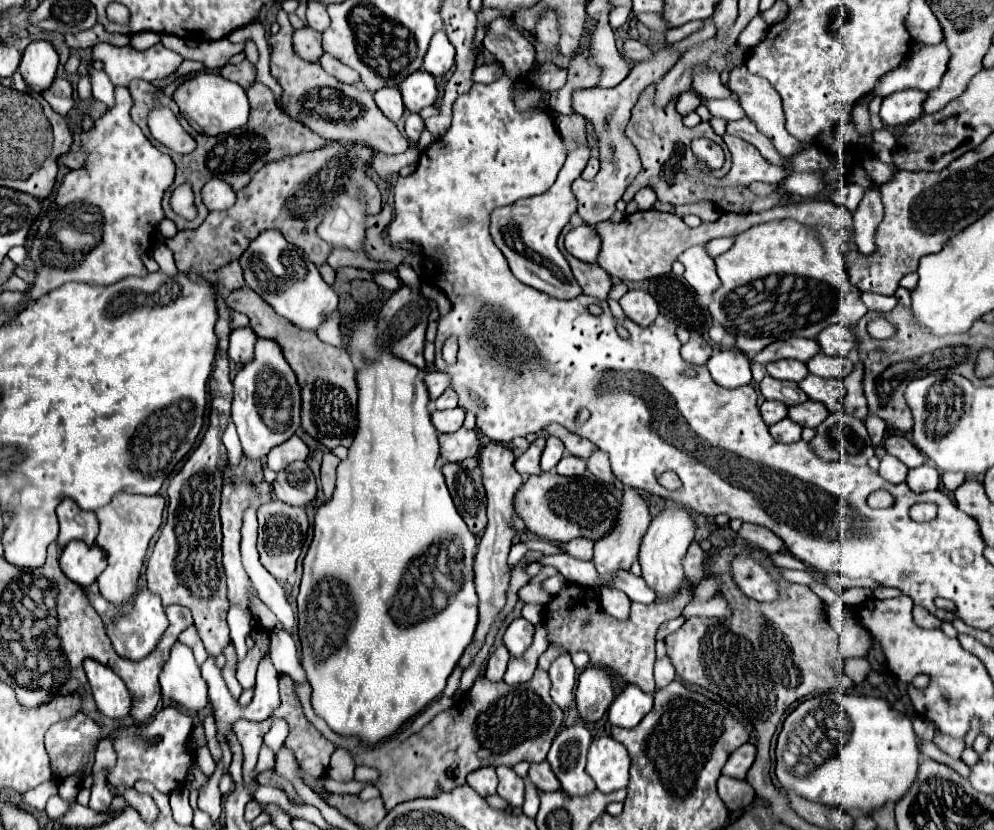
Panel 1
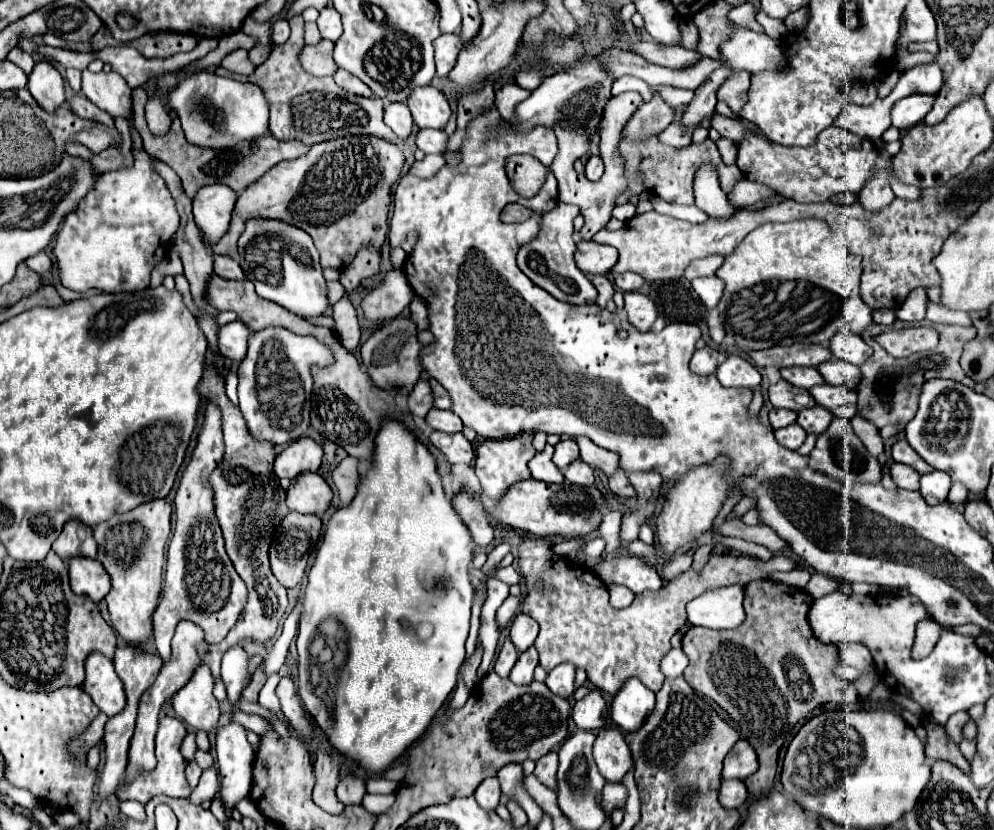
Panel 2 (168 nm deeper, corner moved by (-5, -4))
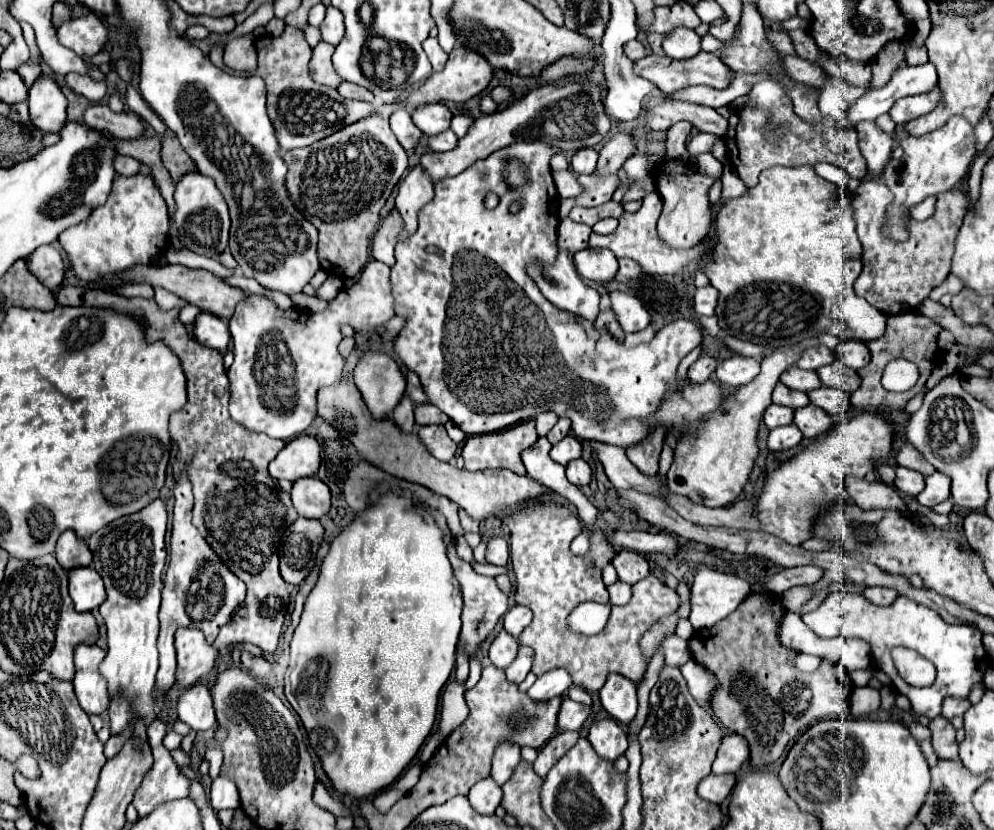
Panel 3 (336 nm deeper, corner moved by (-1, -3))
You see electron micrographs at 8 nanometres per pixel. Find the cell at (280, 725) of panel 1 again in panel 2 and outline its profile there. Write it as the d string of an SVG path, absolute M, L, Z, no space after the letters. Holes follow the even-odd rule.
M273 674L273 676L269 676L269 678L267 678L265 686L263 686L263 688L261 688L261 692L259 692L259 704L261 704L263 708L267 708L271 714L275 714L275 716L283 718L281 704L279 704L279 698L277 698L277 694L275 694L279 680L281 680L281 678L279 678L279 674Z

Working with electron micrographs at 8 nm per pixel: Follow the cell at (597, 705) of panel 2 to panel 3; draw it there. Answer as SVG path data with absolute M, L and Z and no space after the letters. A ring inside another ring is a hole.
M563 697L561 711L557 715L557 727L563 731L579 731L587 721L589 713L591 713L591 707L575 703L569 697Z

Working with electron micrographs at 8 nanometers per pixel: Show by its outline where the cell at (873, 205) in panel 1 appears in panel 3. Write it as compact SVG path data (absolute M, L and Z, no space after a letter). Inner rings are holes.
M859 121L855 125L855 131L859 137L859 149L869 165L869 175L873 179L881 177L885 161L891 159L891 149L893 149L891 135L879 129L875 121Z

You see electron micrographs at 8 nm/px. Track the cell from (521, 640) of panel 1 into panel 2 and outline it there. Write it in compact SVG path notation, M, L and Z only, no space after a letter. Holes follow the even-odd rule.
M517 614L511 624L511 642L519 652L525 652L529 646L533 646L535 638L539 634L539 624L527 616L527 614Z

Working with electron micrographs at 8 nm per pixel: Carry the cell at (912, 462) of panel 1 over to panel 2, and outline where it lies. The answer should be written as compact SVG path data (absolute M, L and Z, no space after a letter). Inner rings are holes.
M899 440L893 444L893 460L915 468L919 474L927 474L933 470L929 468L929 464L925 464L925 460L921 460L921 456L917 456L917 452L913 452L913 448L909 448L907 440Z

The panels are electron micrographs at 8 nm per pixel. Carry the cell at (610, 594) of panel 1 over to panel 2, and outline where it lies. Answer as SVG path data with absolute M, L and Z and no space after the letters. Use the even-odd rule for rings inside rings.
M611 584L609 586L609 596L611 596L611 606L613 608L627 608L631 602L633 602L633 592L629 592L629 588L625 588L625 586L615 586L615 584Z

